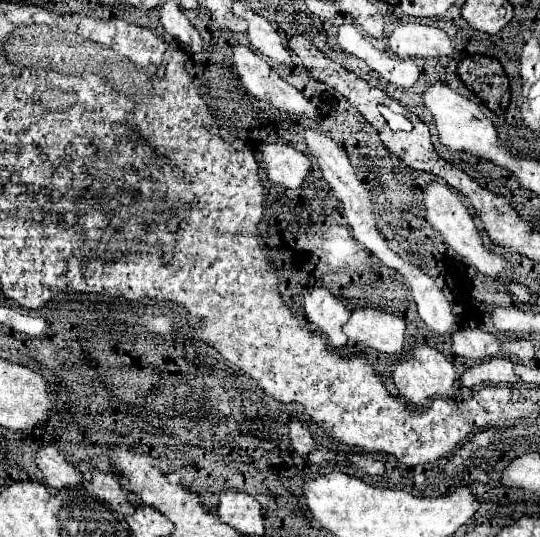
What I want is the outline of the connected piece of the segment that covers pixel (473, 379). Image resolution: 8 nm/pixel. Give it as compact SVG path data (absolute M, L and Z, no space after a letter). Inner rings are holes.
M484 363L473 365L464 372L460 383L466 387L474 387L474 385L498 385L498 383L512 385L512 383L520 381L519 377L514 375L512 363L510 363L510 377L508 377L508 373L502 377L501 368L497 364L492 365L488 365L488 363L486 365ZM492 365L494 366L492 367Z

